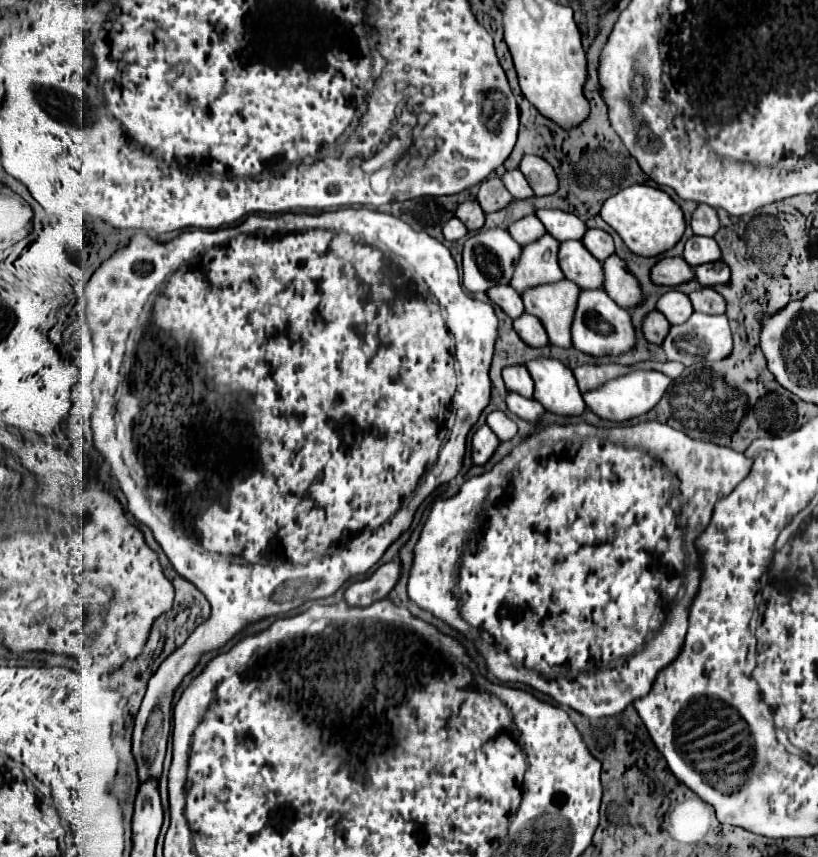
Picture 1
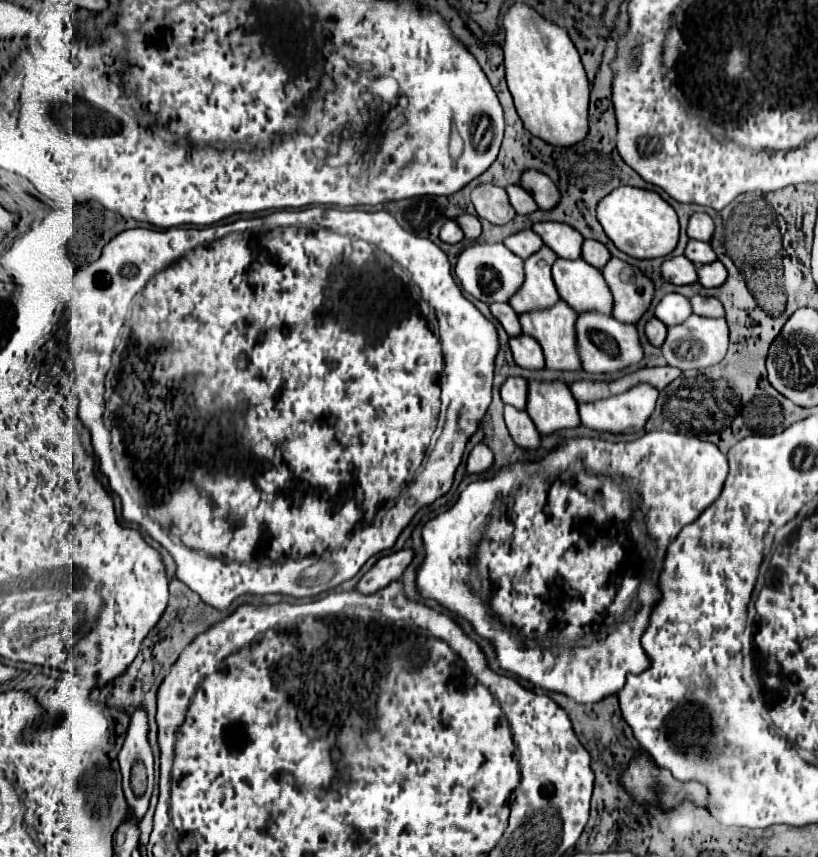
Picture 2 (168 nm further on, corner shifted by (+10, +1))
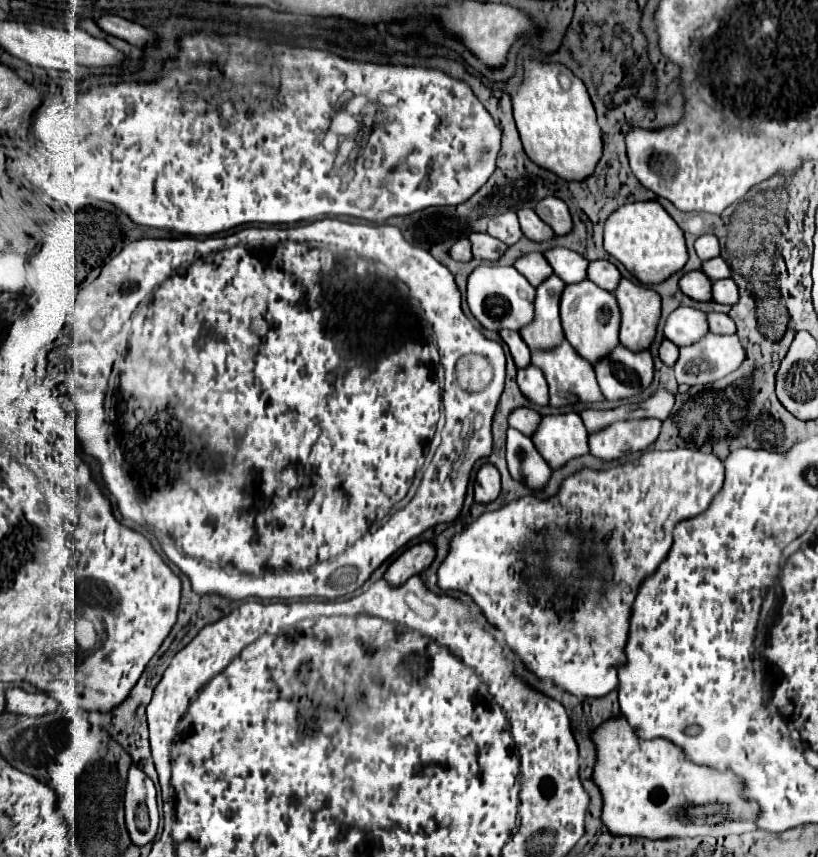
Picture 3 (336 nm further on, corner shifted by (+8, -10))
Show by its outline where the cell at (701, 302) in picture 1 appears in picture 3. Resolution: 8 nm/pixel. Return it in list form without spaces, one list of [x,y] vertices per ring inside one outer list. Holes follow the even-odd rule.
[[[709,313],[709,329],[711,333],[719,333],[719,335],[733,335],[735,323],[725,313]]]

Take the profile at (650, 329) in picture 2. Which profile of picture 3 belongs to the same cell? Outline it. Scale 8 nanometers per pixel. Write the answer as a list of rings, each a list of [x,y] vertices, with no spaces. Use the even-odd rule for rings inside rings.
[[[665,339],[665,341],[661,343],[661,347],[659,347],[659,357],[661,357],[661,361],[663,361],[665,365],[673,367],[673,365],[677,363],[677,359],[679,359],[679,347]]]

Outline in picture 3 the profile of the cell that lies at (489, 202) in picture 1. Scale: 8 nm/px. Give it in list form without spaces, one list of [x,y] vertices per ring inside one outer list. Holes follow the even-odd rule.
[[[507,211],[503,215],[497,215],[489,221],[489,231],[487,231],[491,237],[503,241],[505,245],[515,245],[523,233],[519,229],[519,221],[517,221],[517,215],[513,211]]]

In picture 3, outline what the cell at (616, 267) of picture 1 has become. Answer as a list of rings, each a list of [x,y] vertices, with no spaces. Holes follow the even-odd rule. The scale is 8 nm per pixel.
[[[621,279],[615,297],[621,307],[621,345],[631,351],[649,349],[661,317],[661,297],[627,279]]]

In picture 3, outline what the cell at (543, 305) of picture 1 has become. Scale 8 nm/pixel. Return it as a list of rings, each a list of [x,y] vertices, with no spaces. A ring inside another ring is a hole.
[[[563,341],[561,347],[557,347],[553,351],[533,351],[531,353],[531,363],[535,367],[539,367],[545,375],[545,379],[547,379],[551,407],[563,407],[563,405],[571,403],[573,399],[583,401],[583,403],[599,403],[599,401],[605,399],[599,391],[593,367],[589,363],[585,363],[585,359],[581,359],[577,355],[577,351],[573,351],[569,341]]]

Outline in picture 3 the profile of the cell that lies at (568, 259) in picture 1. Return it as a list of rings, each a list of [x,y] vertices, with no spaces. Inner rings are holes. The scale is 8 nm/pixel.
[[[589,279],[577,285],[567,285],[561,295],[561,325],[565,339],[573,345],[573,349],[595,367],[619,345],[621,313],[615,295],[609,291],[601,291]]]

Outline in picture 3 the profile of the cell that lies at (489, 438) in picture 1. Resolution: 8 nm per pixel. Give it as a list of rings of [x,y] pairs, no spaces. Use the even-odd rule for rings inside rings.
[[[485,463],[479,469],[477,479],[475,479],[475,501],[491,503],[497,499],[499,493],[501,493],[501,475],[491,463]]]

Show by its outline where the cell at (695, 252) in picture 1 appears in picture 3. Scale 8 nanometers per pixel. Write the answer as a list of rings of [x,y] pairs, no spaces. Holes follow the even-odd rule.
[[[721,257],[703,261],[703,267],[701,267],[701,269],[705,271],[705,275],[709,275],[711,281],[719,281],[719,279],[731,277],[731,267],[729,267]]]

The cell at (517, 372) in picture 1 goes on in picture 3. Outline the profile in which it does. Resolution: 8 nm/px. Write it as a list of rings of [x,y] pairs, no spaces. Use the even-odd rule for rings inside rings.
[[[521,407],[521,409],[515,409],[511,415],[509,415],[509,425],[515,427],[517,431],[521,431],[523,435],[531,437],[535,433],[535,429],[539,427],[539,413],[533,411],[533,409],[527,409],[527,407]]]

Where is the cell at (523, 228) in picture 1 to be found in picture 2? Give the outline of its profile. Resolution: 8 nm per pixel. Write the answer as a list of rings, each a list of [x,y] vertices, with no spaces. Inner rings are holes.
[[[521,230],[521,232],[507,236],[503,244],[511,252],[515,252],[519,258],[525,260],[527,256],[531,256],[531,252],[537,252],[543,246],[543,240],[539,240],[539,234],[535,234],[533,230]]]

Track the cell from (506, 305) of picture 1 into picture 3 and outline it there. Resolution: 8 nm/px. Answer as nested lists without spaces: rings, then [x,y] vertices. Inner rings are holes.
[[[501,331],[499,335],[507,343],[507,347],[511,351],[511,357],[513,357],[513,361],[517,365],[517,369],[529,367],[531,365],[531,353],[529,353],[529,347],[525,345],[525,341],[521,339],[521,335],[515,333],[515,331]]]

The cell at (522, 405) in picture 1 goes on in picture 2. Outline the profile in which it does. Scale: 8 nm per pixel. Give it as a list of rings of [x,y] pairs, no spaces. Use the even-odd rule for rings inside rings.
[[[507,404],[505,406],[505,424],[517,446],[521,446],[521,448],[537,448],[539,446],[541,434],[525,410],[517,410]]]

